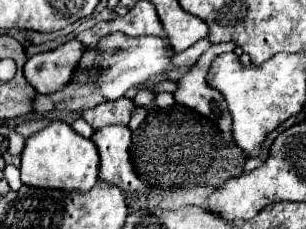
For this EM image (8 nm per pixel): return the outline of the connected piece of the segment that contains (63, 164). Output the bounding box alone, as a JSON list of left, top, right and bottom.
[22,120,98,192]

